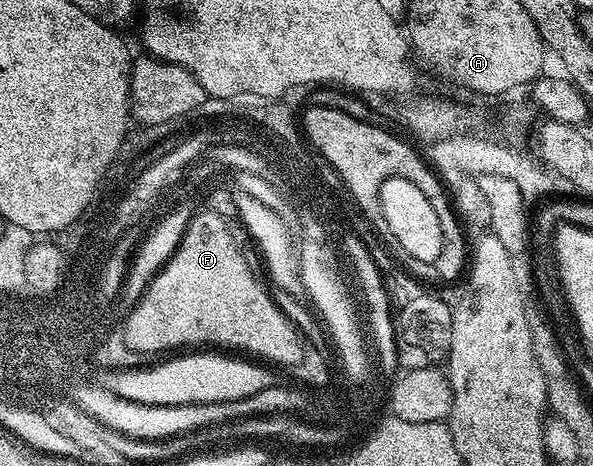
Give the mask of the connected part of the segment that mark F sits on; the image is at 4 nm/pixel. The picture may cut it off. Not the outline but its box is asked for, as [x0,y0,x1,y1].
[124,208,300,367]

